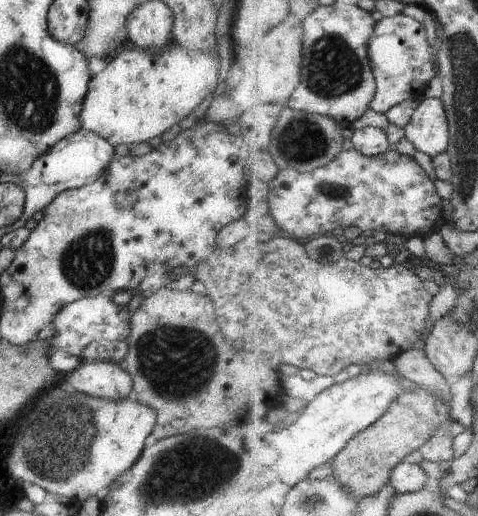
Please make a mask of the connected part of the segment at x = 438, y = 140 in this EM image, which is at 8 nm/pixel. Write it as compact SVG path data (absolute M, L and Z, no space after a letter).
M429 98L421 101L404 131L405 138L414 148L432 160L448 152L452 142L450 130L444 103L441 99Z

